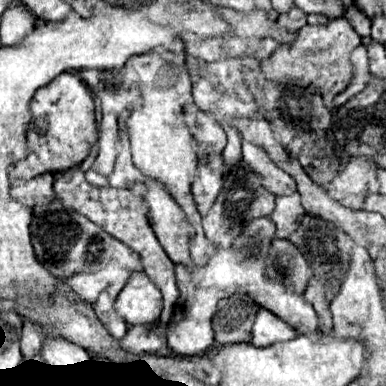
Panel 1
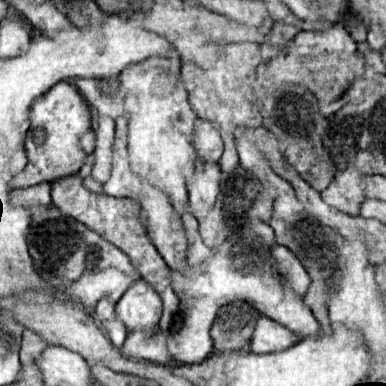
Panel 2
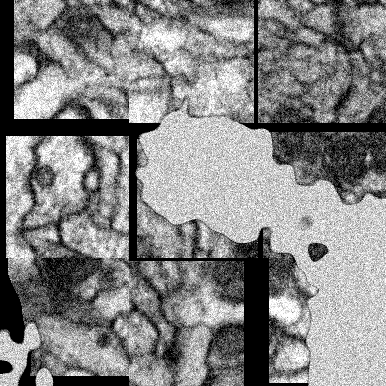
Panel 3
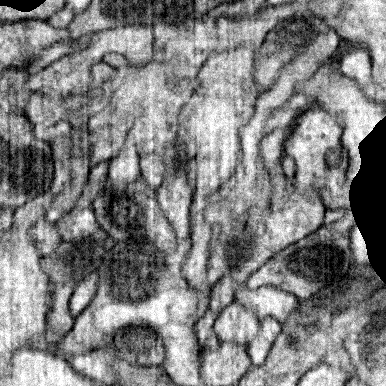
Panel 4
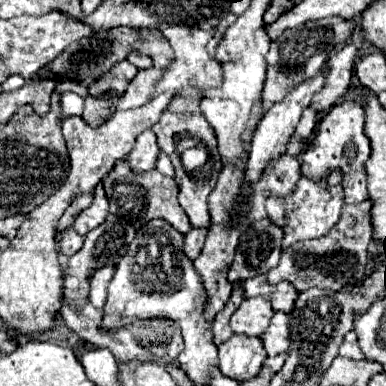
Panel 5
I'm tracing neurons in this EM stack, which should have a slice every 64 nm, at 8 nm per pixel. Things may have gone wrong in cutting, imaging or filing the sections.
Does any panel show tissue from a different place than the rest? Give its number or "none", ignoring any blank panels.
none

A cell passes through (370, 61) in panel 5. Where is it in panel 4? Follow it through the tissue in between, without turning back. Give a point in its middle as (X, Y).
(356, 64)

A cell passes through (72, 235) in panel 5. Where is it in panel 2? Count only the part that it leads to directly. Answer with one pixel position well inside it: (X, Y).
(348, 191)

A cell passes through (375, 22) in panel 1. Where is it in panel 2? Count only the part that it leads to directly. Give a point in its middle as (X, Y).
(377, 41)

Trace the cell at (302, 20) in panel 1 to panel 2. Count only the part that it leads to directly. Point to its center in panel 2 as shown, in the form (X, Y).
(281, 34)

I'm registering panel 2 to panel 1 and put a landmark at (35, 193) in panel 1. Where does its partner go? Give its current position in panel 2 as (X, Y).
(33, 202)

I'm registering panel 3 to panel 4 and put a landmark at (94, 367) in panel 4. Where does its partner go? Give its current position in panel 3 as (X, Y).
(304, 356)

